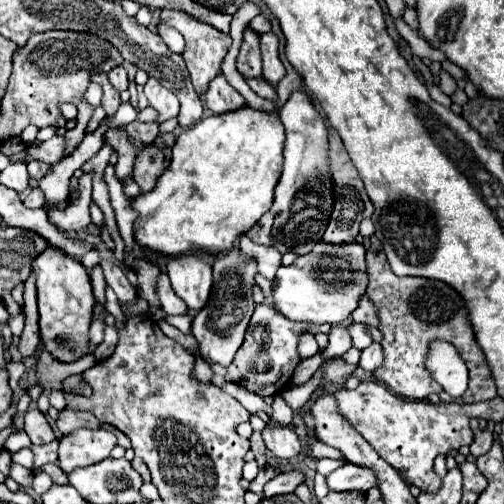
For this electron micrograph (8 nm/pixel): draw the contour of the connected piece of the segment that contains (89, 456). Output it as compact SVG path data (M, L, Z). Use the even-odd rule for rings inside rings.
M103 428L101 430L75 430L75 434L67 434L59 440L59 468L65 474L69 474L75 468L83 468L83 466L101 462L111 456L111 450L115 448L115 444L117 444L117 438Z

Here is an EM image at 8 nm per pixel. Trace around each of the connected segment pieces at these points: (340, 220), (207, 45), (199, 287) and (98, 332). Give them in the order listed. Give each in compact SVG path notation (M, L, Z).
M331 128L329 130L329 144L331 144L331 150L329 150L329 156L331 156L331 174L333 174L333 182L337 182L337 186L333 188L333 194L335 194L335 206L333 206L333 214L329 218L329 226L323 234L323 240L327 244L353 244L357 234L359 234L359 222L363 218L371 218L373 214L373 204L365 192L365 186L363 186L363 180L357 172L357 168L353 166L353 162L349 160L345 148L343 148L343 142L339 138L339 134Z
M161 10L161 22L167 24L167 26L171 26L171 28L175 28L175 30L179 30L183 34L183 38L185 38L183 58L185 58L191 82L193 82L197 94L205 94L209 82L219 74L219 70L221 70L219 66L221 66L227 50L231 48L231 36L215 30L213 26L209 26L205 22L193 20L189 14L177 12L177 10Z
M199 256L171 258L167 264L167 276L171 280L173 292L189 306L191 312L199 312L211 294L211 266Z
M97 318L97 320L93 320L93 324L91 324L91 352L97 348L97 344L101 344L101 340L103 340L103 330L105 330L105 320L103 318Z

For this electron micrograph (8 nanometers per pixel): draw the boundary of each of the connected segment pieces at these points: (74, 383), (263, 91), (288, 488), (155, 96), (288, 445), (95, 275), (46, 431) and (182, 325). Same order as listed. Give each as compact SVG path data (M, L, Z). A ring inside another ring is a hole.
M75 374L75 376L67 378L67 380L65 380L65 384L63 384L63 388L65 388L65 390L69 390L69 392L79 392L79 394L91 396L91 388L89 388L87 384L83 384L83 382L81 382L81 376L79 376L79 374Z
M253 78L253 80L247 80L247 84L251 86L251 90L255 94L259 94L261 98L265 100L271 100L271 102L277 102L277 92L273 86L269 86L269 82L265 82L263 78Z
M291 470L291 472L281 472L277 474L273 480L269 480L263 488L263 496L271 498L271 496L279 496L279 494L291 494L301 482L303 482L303 472L299 470Z
M153 76L145 84L145 96L149 100L149 106L153 106L159 112L159 122L179 114L179 100L177 100L177 96Z
M281 424L265 426L263 442L267 450L277 458L295 458L301 452L301 440L291 426Z
M96 265L92 268L90 278L96 304L104 306L106 304L105 289L107 284L100 265Z
M29 408L25 412L25 432L33 444L49 444L55 438L45 414L41 414L37 408Z
M168 316L165 318L169 324L179 328L181 332L191 332L193 318L191 316Z

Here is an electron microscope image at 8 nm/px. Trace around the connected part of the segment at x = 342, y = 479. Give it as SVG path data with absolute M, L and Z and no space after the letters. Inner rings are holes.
M347 462L327 476L327 484L329 484L329 490L335 490L335 492L345 492L345 490L367 492L375 488L379 480L371 468Z

